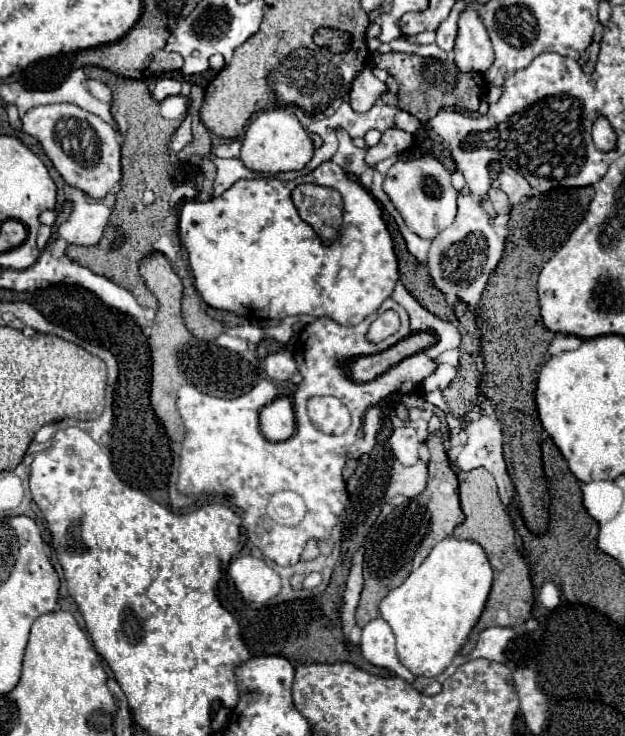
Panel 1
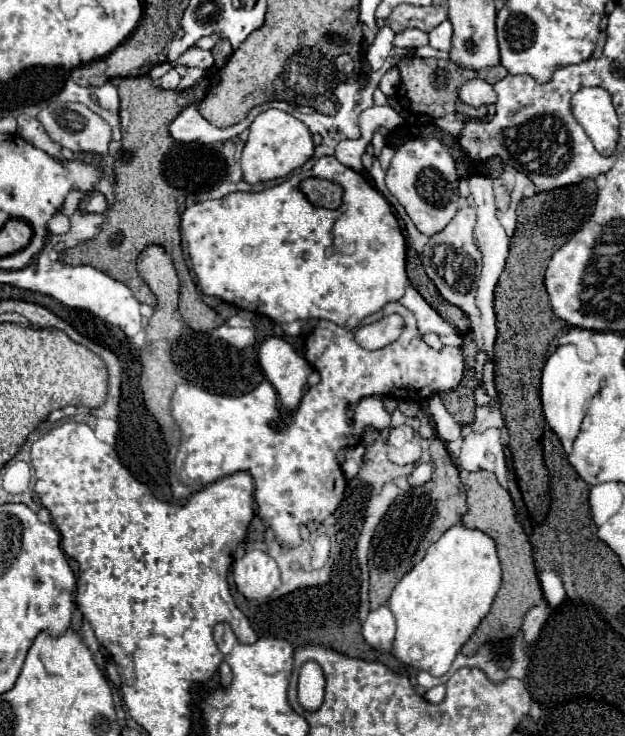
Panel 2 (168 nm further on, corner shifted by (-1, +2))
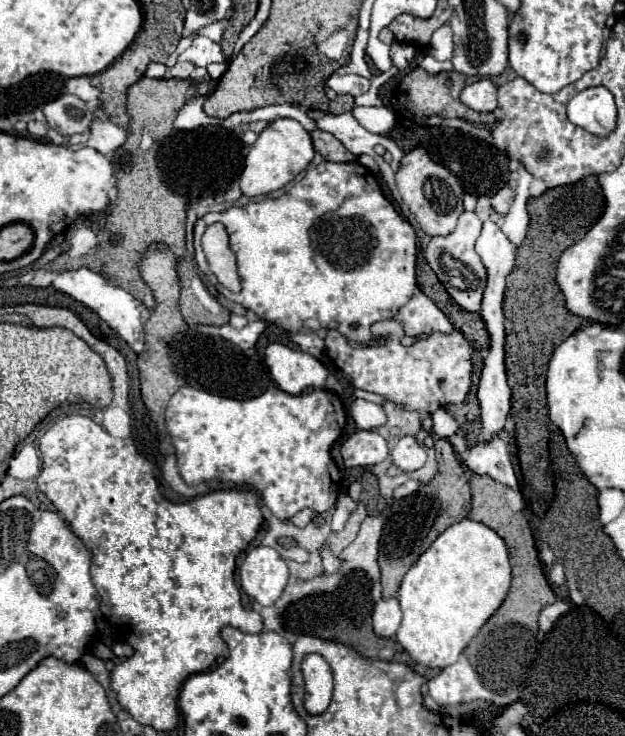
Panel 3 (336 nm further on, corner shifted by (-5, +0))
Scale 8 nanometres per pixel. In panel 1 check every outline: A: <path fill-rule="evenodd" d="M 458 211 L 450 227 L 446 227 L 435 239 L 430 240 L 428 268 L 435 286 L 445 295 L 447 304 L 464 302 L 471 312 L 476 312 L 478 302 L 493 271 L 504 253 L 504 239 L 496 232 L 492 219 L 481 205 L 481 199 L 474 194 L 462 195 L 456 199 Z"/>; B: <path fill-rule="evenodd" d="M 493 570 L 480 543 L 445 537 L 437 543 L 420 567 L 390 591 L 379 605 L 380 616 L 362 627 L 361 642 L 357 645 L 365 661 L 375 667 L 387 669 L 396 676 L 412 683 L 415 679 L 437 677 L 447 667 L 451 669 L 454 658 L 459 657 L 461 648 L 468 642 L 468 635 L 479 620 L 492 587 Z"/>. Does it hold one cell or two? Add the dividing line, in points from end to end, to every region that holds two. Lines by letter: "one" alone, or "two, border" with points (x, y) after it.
A: one
B: two, border (380, 615), (393, 633), (396, 655), (400, 662), (416, 678)

